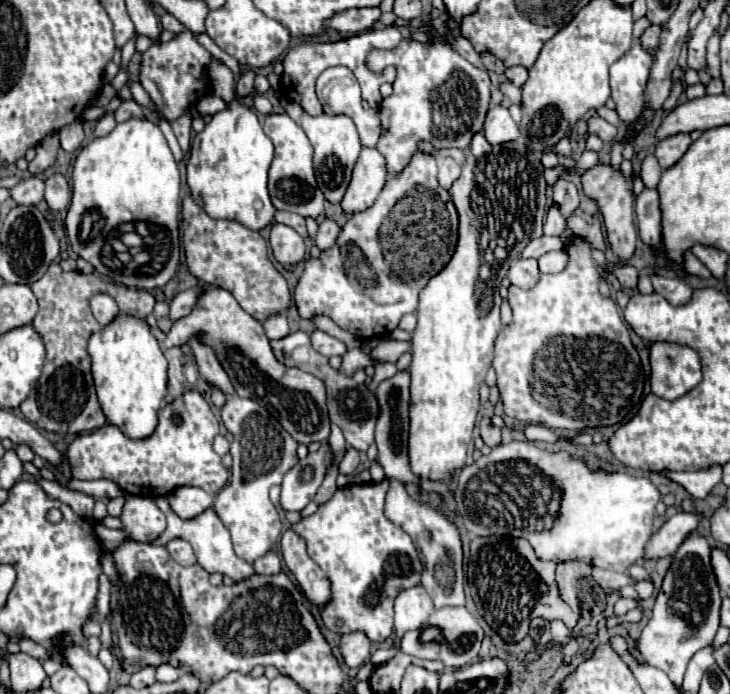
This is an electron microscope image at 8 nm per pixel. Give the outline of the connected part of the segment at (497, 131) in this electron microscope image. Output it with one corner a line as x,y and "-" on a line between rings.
502,105
490,107
490,111
486,115
486,123
484,123
484,137
488,139
488,143
492,143
492,145
508,143
508,141
518,139
518,135
520,135
518,125
510,117
508,109

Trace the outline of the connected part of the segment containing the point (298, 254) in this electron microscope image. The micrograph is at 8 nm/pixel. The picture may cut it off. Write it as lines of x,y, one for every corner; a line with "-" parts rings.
280,223
272,225
270,247
272,247
274,257
282,265
296,265
306,255
304,239
296,231
292,231
292,227
286,227
286,225
280,225

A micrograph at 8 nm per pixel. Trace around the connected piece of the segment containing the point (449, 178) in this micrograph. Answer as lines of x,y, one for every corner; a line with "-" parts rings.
446,157
446,159
442,159
440,161
440,165
438,165
438,181
440,181
440,185
444,187
444,189
450,189
452,187
452,183
460,177
460,165
452,159
452,157

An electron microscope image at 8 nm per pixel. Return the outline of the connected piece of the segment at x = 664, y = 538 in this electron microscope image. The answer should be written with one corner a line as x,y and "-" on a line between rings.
676,513
674,517
664,521
664,525
658,531
652,533
652,539
648,539
648,547
644,549
644,559
662,559
672,555
686,539
686,535
696,529
696,513

